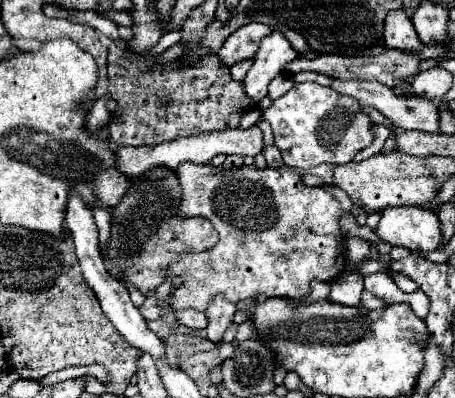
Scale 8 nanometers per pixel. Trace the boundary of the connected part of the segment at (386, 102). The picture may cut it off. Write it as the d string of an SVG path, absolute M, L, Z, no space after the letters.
M333 79L331 81L331 89L351 95L357 101L361 101L363 105L375 107L377 111L381 111L395 127L411 127L411 129L419 129L419 131L427 131L427 133L439 133L439 115L437 115L437 107L421 97L397 97L393 93L393 89L389 89L387 85L379 83L379 81L341 81L341 79Z

